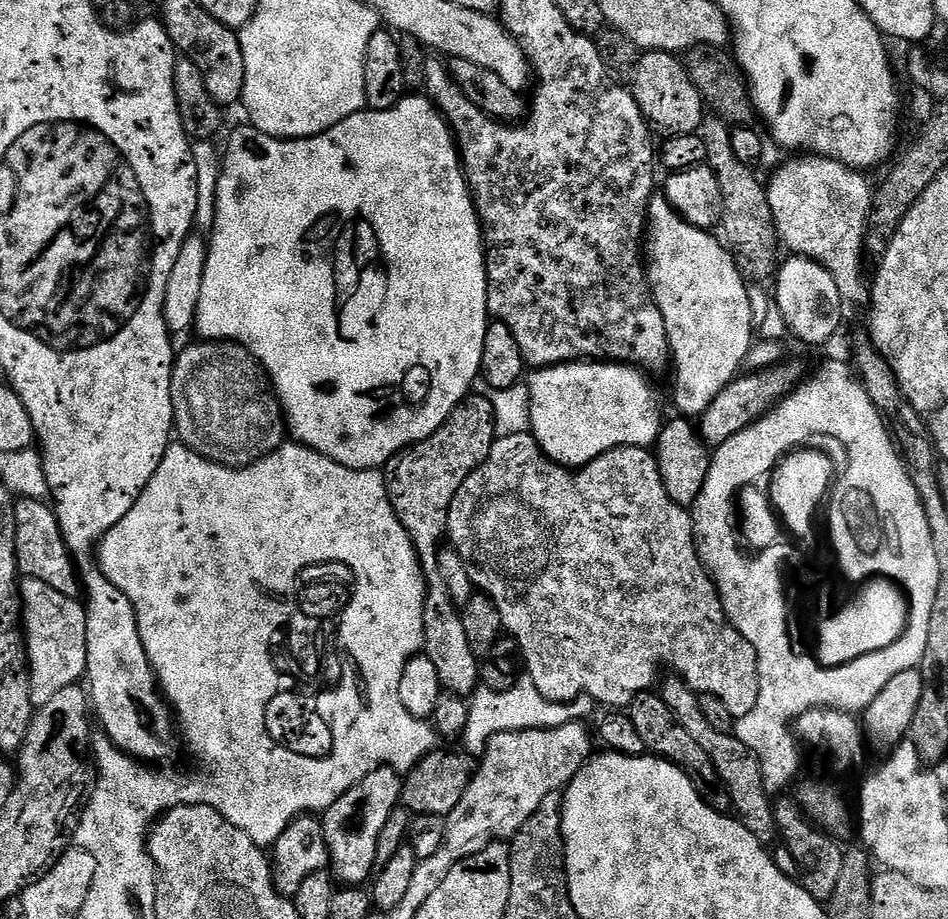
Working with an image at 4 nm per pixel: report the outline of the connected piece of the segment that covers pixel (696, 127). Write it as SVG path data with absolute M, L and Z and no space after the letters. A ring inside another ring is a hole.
M645 51L632 75L630 91L644 119L657 133L664 132L665 137L699 133L706 115L706 102L694 86L687 68L673 53Z

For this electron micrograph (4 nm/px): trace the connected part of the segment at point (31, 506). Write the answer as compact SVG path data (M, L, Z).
M17 499L14 522L16 523L16 553L21 577L46 582L46 586L54 586L58 594L79 597L82 585L78 569L72 553L68 551L68 544L64 540L55 511L44 500Z

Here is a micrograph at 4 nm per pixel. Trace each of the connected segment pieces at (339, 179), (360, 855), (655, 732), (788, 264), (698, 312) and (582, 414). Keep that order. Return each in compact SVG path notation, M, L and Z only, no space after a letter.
M408 94L390 110L355 112L350 118L338 122L330 130L317 136L307 136L301 140L278 140L275 136L268 136L251 126L236 128L228 136L228 149L222 152L222 164L223 160L224 169L221 170L221 176L216 180L216 217L212 220L212 240L210 236L207 241L208 261L206 262L206 274L202 278L202 298L198 298L198 314L196 315L194 332L197 332L200 335L197 337L204 342L226 340L238 343L264 367L265 372L270 374L272 387L286 417L287 431L291 435L293 432L296 435L293 437L304 447L313 448L315 452L321 452L323 456L329 456L331 460L347 468L383 469L389 458L395 456L396 453L404 451L411 444L418 443L419 440L425 440L427 436L433 436L446 422L449 414L464 401L465 396L473 391L472 383L477 383L480 375L482 342L486 342L486 330L490 323L488 265L480 217L476 214L476 205L472 203L472 195L468 193L468 183L464 180L464 169L460 162L460 153L456 147L452 129L448 127L444 117L433 106L427 95Z
M379 768L366 774L358 786L346 790L346 794L342 794L342 798L338 798L338 802L334 802L334 806L323 813L330 871L341 885L360 886L364 884L364 879L367 881L373 875L382 826L386 826L390 814L401 800L401 773L392 768Z
M637 695L630 705L632 721L638 730L639 736L642 738L645 749L657 758L669 760L671 764L676 764L683 768L684 773L690 778L690 782L700 791L700 797L714 811L725 814L731 813L732 799L728 791L722 787L710 758L706 758L706 750L702 750L702 746L698 746L698 742L694 742L694 738L690 738L690 734L686 734L686 730L682 730L682 726L676 721L674 714L666 706L663 695L652 695Z
M795 254L779 265L774 277L774 307L780 311L787 331L792 332L804 344L824 344L840 328L844 320L846 305L838 294L838 286L834 286L834 278L817 260L807 260Z
M663 194L653 195L648 203L646 275L654 302L658 310L662 310L662 322L666 322L670 360L674 368L676 364L676 389L672 392L672 400L681 417L699 418L706 406L710 406L710 402L726 390L731 380L736 379L743 369L746 354L752 349L754 325L748 297L749 285L741 276L732 255L720 245L715 235L686 223Z
M573 362L571 364L553 364L551 368L537 368L527 377L528 393L530 394L530 422L532 427L530 434L538 442L538 446L543 450L544 455L554 464L569 470L579 470L586 467L590 462L594 462L604 452L609 452L615 448L647 448L651 449L660 436L662 419L660 420L660 400L656 397L656 392L652 389L652 384L639 367L631 364L618 364L615 362Z

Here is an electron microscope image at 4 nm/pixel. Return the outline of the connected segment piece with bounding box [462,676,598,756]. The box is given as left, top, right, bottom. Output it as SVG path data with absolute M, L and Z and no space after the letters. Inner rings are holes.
M522 676L510 690L492 692L483 686L477 688L469 701L469 708L470 718L467 719L462 743L465 744L465 751L469 755L480 756L495 734L517 732L518 729L561 728L566 724L584 722L598 710L598 705L589 694L564 705L555 704L542 698L532 680Z

